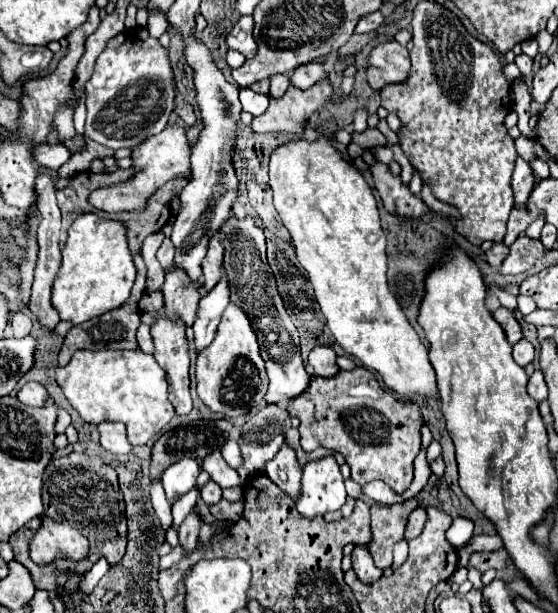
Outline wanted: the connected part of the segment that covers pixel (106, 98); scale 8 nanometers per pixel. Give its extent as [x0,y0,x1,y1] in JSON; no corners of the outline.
[86,28,176,150]

